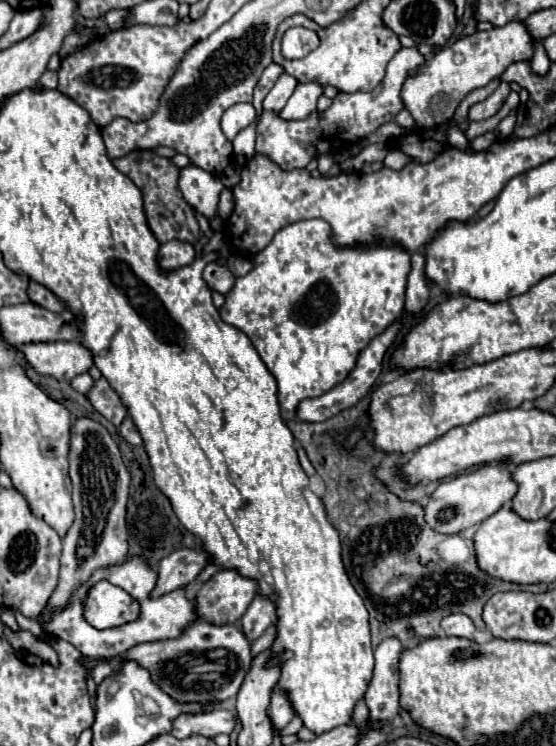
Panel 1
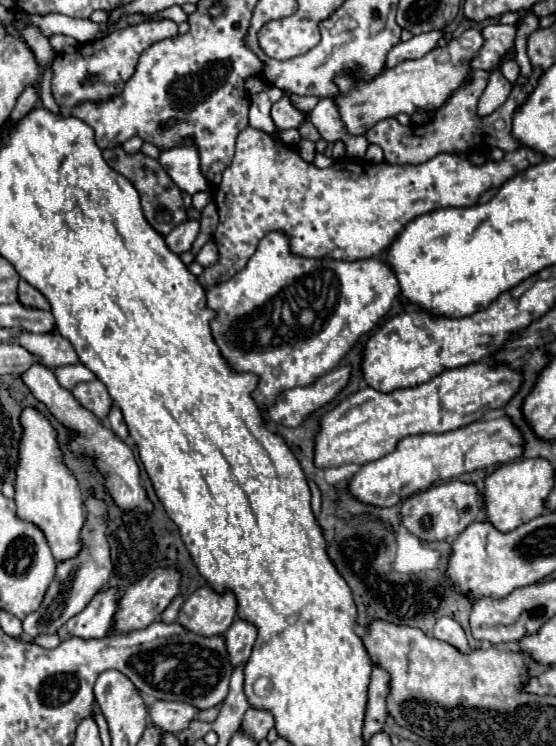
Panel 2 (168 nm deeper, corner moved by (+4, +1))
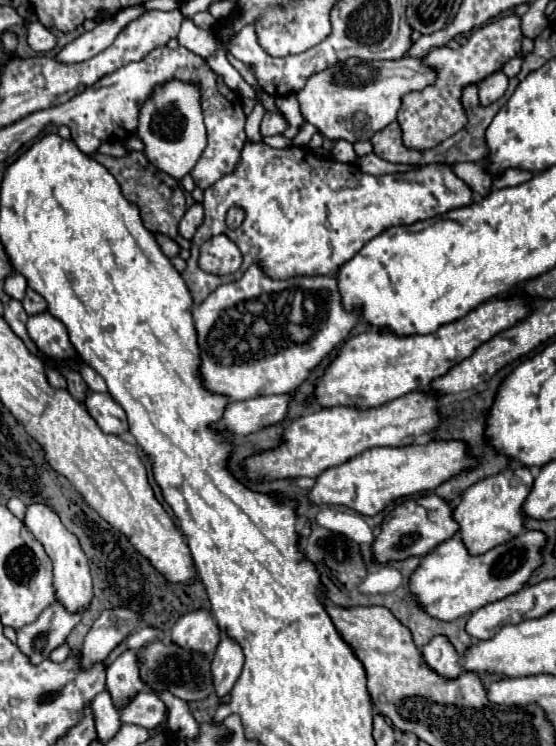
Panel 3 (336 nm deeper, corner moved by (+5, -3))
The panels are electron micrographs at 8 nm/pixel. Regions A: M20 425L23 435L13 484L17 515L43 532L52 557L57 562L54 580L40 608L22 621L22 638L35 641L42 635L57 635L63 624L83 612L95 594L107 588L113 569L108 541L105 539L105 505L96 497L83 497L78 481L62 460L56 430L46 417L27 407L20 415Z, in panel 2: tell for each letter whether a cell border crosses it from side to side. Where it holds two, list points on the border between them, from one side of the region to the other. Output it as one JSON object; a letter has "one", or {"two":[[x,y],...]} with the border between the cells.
{"A":{"two":[[86,498],[83,501],[84,522],[79,535],[81,548],[74,558],[57,563]]}}

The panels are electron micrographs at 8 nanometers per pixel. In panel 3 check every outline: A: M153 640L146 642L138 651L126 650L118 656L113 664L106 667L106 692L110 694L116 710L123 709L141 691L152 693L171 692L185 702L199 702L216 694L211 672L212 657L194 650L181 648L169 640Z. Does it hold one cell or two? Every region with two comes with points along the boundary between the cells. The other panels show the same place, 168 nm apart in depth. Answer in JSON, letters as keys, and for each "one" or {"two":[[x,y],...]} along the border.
{"A":{"two":[[136,651],[139,679],[145,689]]}}

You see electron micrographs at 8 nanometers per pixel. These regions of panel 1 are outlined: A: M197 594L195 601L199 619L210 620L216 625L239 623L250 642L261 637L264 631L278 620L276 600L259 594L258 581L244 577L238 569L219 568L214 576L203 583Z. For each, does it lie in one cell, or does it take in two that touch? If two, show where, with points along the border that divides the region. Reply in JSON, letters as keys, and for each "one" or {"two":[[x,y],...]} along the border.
{"A":{"two":[[258,594],[245,609],[239,623]]}}

